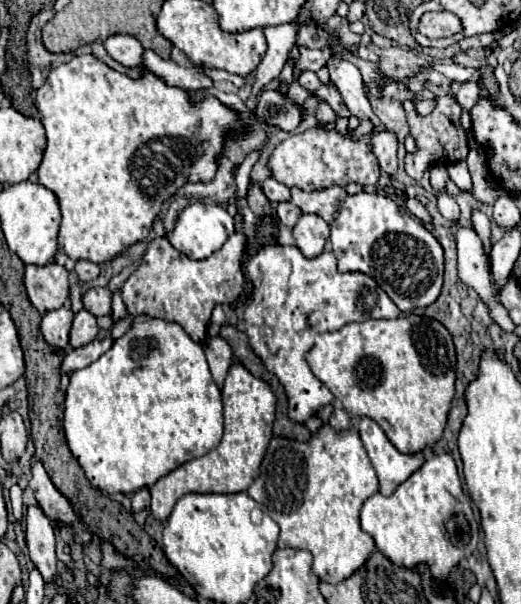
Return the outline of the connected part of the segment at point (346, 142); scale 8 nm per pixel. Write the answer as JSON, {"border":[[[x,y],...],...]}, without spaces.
{"border":[[[312,127],[282,141],[274,149],[268,167],[276,181],[288,187],[300,187],[302,191],[318,191],[332,185],[346,187],[348,183],[368,187],[376,185],[380,177],[378,159],[374,159],[374,153],[370,151],[370,135],[352,139],[350,135],[342,135],[336,129],[326,127]]]}

